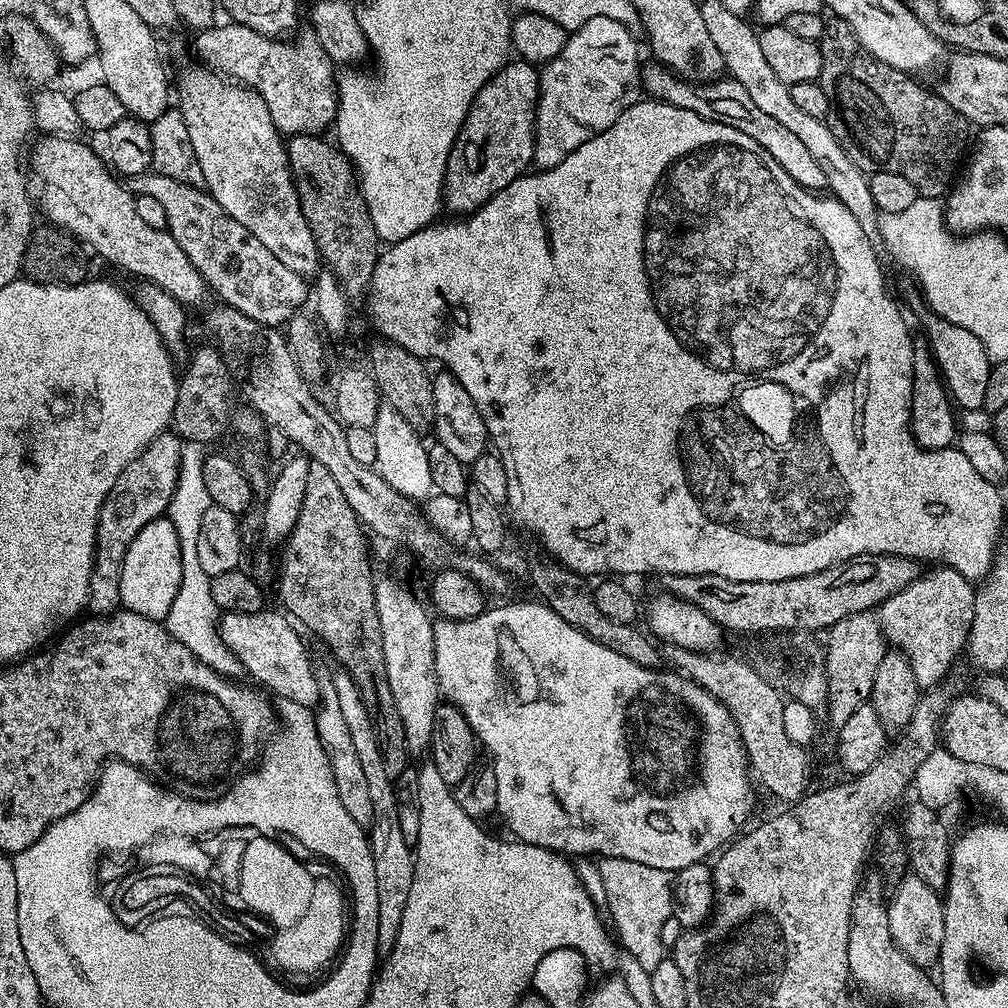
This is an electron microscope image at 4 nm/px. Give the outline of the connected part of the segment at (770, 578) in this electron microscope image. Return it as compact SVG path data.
M644 98L644 99L641 99L641 100L640 100L640 101L639 101L639 102L637 102L637 103L634 103L634 104L632 104L632 105L631 105L631 106L629 106L629 108L627 108L627 109L626 109L626 110L625 110L625 112L623 112L623 113L622 113L622 115L620 115L620 117L619 117L619 118L618 118L618 122L614 122L614 126L610 126L610 127L609 127L609 128L608 128L608 129L607 129L607 130L605 130L605 132L603 132L603 133L602 133L602 134L598 134L598 135L597 135L597 136L595 136L595 137L594 137L594 138L590 138L590 142L582 142L582 146L578 146L578 150L574 150L574 154L570 154L570 155L569 155L569 156L568 156L568 157L566 157L566 158L565 158L565 160L563 160L563 161L562 161L562 162L558 162L558 166L554 166L554 167L553 167L553 168L546 168L546 169L543 169L543 170L540 170L540 171L537 171L537 172L536 172L536 173L535 173L535 174L536 174L536 175L537 175L537 176L532 176L532 175L533 175L533 174L525 174L525 175L522 175L522 176L520 176L520 177L519 177L519 178L517 178L517 180L515 180L515 181L514 181L514 182L510 182L510 186L506 186L506 190L498 190L498 194L494 194L494 198L490 198L490 199L489 199L489 200L488 200L488 201L486 201L486 203L485 203L485 204L484 204L484 205L482 205L482 207L480 207L480 209L479 209L479 210L478 210L478 211L477 211L477 212L470 212L470 213L467 213L467 215L465 215L465 216L464 216L464 217L463 217L463 218L452 218L452 221L450 221L450 222L449 222L449 224L440 224L440 223L441 223L441 222L433 222L433 223L431 223L431 224L429 224L429 225L428 225L428 227L427 227L427 228L423 228L423 229L422 229L422 230L418 230L418 231L417 231L417 232L415 232L415 233L414 233L414 234L410 234L410 238L402 238L402 239L401 239L401 240L399 240L399 242L398 242L398 243L396 243L396 244L389 244L389 245L387 245L387 247L385 247L385 248L384 248L384 249L383 249L383 251L381 251L381 253L380 253L380 257L378 257L378 258L377 258L377 259L376 259L376 265L375 265L375 266L374 266L374 270L373 270L373 271L372 271L372 281L370 281L370 283L369 283L369 284L368 284L368 290L367 290L367 293L366 293L366 301L367 301L367 300L368 300L368 316L369 316L369 318L370 318L370 319L372 319L372 324L373 324L373 326L374 326L374 327L376 327L376 328L377 328L377 330L378 330L378 331L380 331L380 332L381 332L381 334L382 334L382 335L384 335L384 336L381 336L381 337L383 337L383 339L384 339L384 340L385 340L385 341L387 341L387 343L389 343L389 344L397 344L397 345L398 345L398 346L402 346L402 347L403 347L403 348L405 348L405 349L406 349L406 350L407 350L407 352L409 352L409 353L410 353L410 354L414 354L414 355L415 355L415 356L419 356L419 357L420 357L420 359L421 359L421 360L423 360L423 361L425 361L425 362L428 362L428 361L431 361L431 360L430 360L430 358L431 358L431 356L433 356L433 358L434 358L434 359L436 359L436 360L441 360L441 362L442 362L442 363L444 363L444 364L441 364L441 365L443 365L443 367L444 367L444 368L445 368L445 369L447 369L447 371L449 371L449 372L451 372L451 374L452 374L452 376L453 376L453 377L454 377L454 378L458 378L458 382L462 382L462 386L463 386L463 387L464 387L464 388L465 388L465 390L466 390L466 394L470 394L470 398L474 398L474 406L478 406L478 414L482 414L482 422L483 422L483 423L484 423L484 425L485 425L485 426L486 426L486 430L487 430L487 431L488 431L488 438L489 438L489 441L492 441L492 442L494 442L494 451L495 451L495 453L496 453L496 455L497 455L497 456L499 456L499 457L500 457L500 461L501 461L501 462L502 462L502 466L506 466L506 482L507 482L507 483L508 483L508 503L507 503L507 505L506 505L506 508L507 508L507 511L508 511L508 512L509 512L509 510L510 510L510 511L512 511L512 516L513 516L513 518L514 518L514 519L516 519L516 520L517 520L517 522L518 522L518 523L520 523L520 524L521 524L521 526L522 526L522 527L524 527L524 528L525 528L525 530L526 530L526 531L528 531L528 532L533 532L533 534L534 534L534 535L536 535L536 536L537 536L537 538L538 538L538 539L540 539L540 544L541 544L541 546L539 546L539 547L540 547L540 548L541 548L541 549L543 549L543 551L544 551L544 552L545 552L545 553L547 553L547 554L548 554L548 555L550 555L550 556L552 556L552 557L553 557L553 559L555 559L555 560L557 560L557 561L558 561L558 563L559 563L559 564L564 564L564 565L565 565L565 566L566 566L566 567L568 567L568 568L569 568L569 569L570 569L570 570L572 570L572 571L576 571L576 572L577 572L577 573L578 573L578 574L579 574L579 575L580 575L580 576L583 576L583 577L585 577L585 578L593 578L593 577L592 577L592 576L596 576L596 577L595 577L595 578L600 578L600 577L603 577L603 576L604 576L604 575L605 575L605 574L619 574L619 575L620 575L620 576L621 576L621 577L624 577L624 576L636 576L636 575L638 575L638 574L639 574L639 572L648 572L648 571L652 571L652 572L660 572L660 573L659 573L659 574L667 574L667 575L670 575L670 576L673 576L673 575L674 575L674 574L718 574L718 575L719 575L719 576L721 576L721 577L722 577L722 578L730 578L730 579L731 579L731 580L733 580L733 581L734 581L734 582L778 582L778 581L779 581L779 580L781 580L781 579L782 579L782 578L798 578L798 577L799 577L799 576L801 576L801 575L802 575L802 574L814 574L814 573L815 573L815 572L817 572L817 571L818 571L818 570L826 570L826 569L827 569L827 568L833 568L833 567L834 567L834 565L835 565L835 564L840 564L840 563L842 563L842 562L843 562L843 560L849 560L849 559L850 559L850 558L854 558L854 557L855 557L855 556L865 556L865 555L866 555L866 554L890 554L890 555L891 555L891 556L909 556L909 557L910 557L910 559L911 559L911 560L915 560L915 561L917 561L917 562L925 562L925 561L924 561L924 560L926 560L926 559L928 559L928 558L932 558L932 559L934 559L934 560L938 560L938 561L934 561L934 562L939 562L939 563L940 563L940 564L941 564L941 565L944 565L944 566L947 566L947 567L949 567L949 568L953 568L953 569L954 569L954 570L958 570L958 571L959 571L959 572L961 572L961 573L962 573L962 575L964 575L964 576L965 576L965 578L967 578L967 579L968 579L968 580L970 580L970 581L973 581L973 582L979 582L979 581L981 581L981 580L983 580L983 579L984 579L984 577L985 577L985 576L987 576L987 574L988 574L988 572L989 572L989 570L990 570L990 569L991 569L991 568L992 568L992 557L993 557L993 556L995 556L995 554L996 554L996 550L997 550L997 547L998 547L998 541L999 541L999 539L1000 539L1000 537L1001 537L1001 535L1002 535L1002 529L1000 529L1000 527L1002 527L1002 526L1003 526L1003 524L1004 524L1004 500L1003 500L1003 498L1002 498L1002 497L1000 497L1000 491L1001 491L1001 489L1000 489L1000 488L999 488L999 487L997 487L997 485L994 485L994 484L991 484L991 483L990 483L990 482L986 482L986 478L982 478L982 477L981 477L981 476L979 476L979 474L977 474L977 472L976 472L976 471L974 471L974 465L973 465L973 464L971 464L971 463L970 463L970 461L968 461L968 459L967 459L967 458L966 458L966 454L962 454L962 453L961 453L961 452L960 452L960 449L959 449L959 447L956 447L956 446L953 446L953 447L951 447L951 448L930 448L930 449L927 449L927 450L925 450L925 449L923 449L923 448L921 448L921 447L920 447L920 445L919 445L919 444L917 444L917 442L916 442L916 440L915 440L915 439L914 439L914 437L912 437L912 430L911 430L911 427L910 427L910 425L911 425L911 423L912 423L912 411L911 411L911 410L910 410L910 402L911 402L911 401L912 401L912 346L913 346L913 343L914 343L914 336L911 336L911 334L910 334L910 333L908 333L908 324L907 324L907 322L906 322L906 321L904 321L904 316L903 316L903 314L902 314L902 313L900 313L900 308L899 308L899 306L898 306L898 305L896 305L896 300L895 300L895 298L894 298L894 297L892 297L892 296L891 296L891 294L890 294L890 293L888 293L888 284L887 284L887 282L886 282L886 281L884 281L884 272L883 272L883 270L882 270L882 269L880 269L880 260L879 260L879 258L878 258L878 257L876 257L876 256L879 256L879 255L878 255L878 249L876 249L876 247L874 247L874 246L873 246L873 245L872 245L872 243L871 243L871 242L870 242L870 238L866 238L866 234L862 234L862 226L858 226L858 221L857 221L857 219L855 219L855 218L854 218L854 214L850 214L850 210L846 210L846 206L842 206L842 202L841 202L841 201L840 201L840 200L838 200L838 199L835 199L835 198L833 198L833 197L832 197L832 196L831 196L831 195L828 195L828 194L817 194L817 193L816 193L816 192L815 192L815 191L812 191L812 190L809 190L809 189L807 189L807 188L803 188L803 187L802 187L802 186L800 186L800 185L799 185L799 184L798 184L798 182L794 182L794 178L790 178L790 174L786 174L786 170L785 170L785 169L784 169L784 168L783 168L783 167L782 167L782 166L778 166L778 162L774 162L774 158L770 158L770 154L769 154L769 153L768 153L768 152L767 152L767 151L766 151L766 149L765 149L765 148L764 148L764 147L762 147L762 145L761 145L761 144L759 144L759 143L758 143L758 142L754 142L754 138L750 138L750 134L746 134L746 133L745 133L745 132L743 132L743 131L742 131L742 130L738 130L738 129L737 129L737 128L736 128L736 125L734 125L734 124L729 124L729 123L727 123L727 122L725 122L725 121L722 121L722 120L707 120L707 118L705 118L705 116L700 116L700 115L698 115L698 113L696 113L696 112L691 112L691 111L690 111L690 110L686 110L686 109L685 109L685 108L679 108L679 107L678 107L678 106L674 106L674 105L673 105L673 104L666 104L666 103L664 103L664 101L662 101L662 100L653 100L653 99L651 99L651 98Z

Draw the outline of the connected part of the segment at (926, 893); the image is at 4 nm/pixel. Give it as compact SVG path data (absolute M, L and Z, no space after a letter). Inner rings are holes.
M913 874L907 876L897 886L896 893L887 901L890 934L898 950L907 960L917 964L919 968L927 969L928 964L935 965L940 959L942 942L946 934L944 901L939 891L931 889L918 876Z

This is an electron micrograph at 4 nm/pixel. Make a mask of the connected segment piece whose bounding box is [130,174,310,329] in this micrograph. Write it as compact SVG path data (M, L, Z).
M155 174L131 177L130 188L136 196L149 195L162 204L167 229L174 242L182 246L186 258L194 262L209 289L215 295L217 292L227 307L275 329L291 320L297 310L303 309L300 307L304 299L308 300L310 296L309 281L274 258L274 254L270 254L270 250L266 250L266 246L262 246L262 242L242 226L242 222L234 222L234 218L230 218L230 214L226 214L226 210L222 210L222 206L218 206L215 198L209 196L204 188Z

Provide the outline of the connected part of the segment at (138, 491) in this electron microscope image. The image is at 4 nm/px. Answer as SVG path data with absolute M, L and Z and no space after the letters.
M165 430L137 454L134 462L130 462L122 474L118 474L114 490L106 494L106 502L102 502L102 510L98 514L96 553L86 605L93 617L117 611L121 607L122 562L126 562L126 550L130 550L130 542L138 538L138 530L142 530L142 526L161 519L167 513L178 486L181 447L182 441L176 432Z

